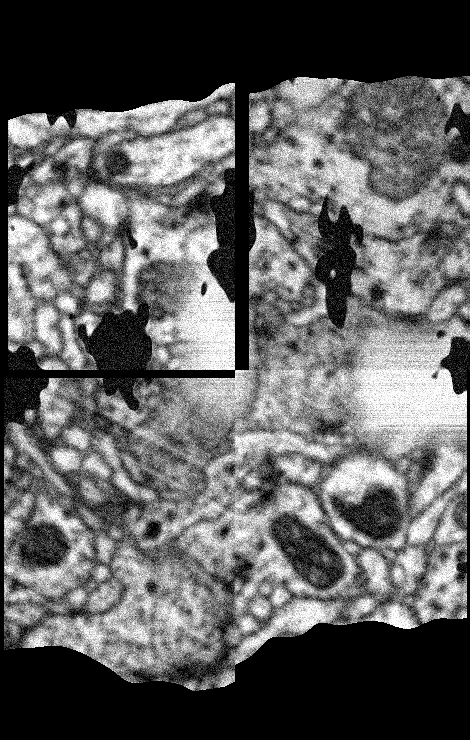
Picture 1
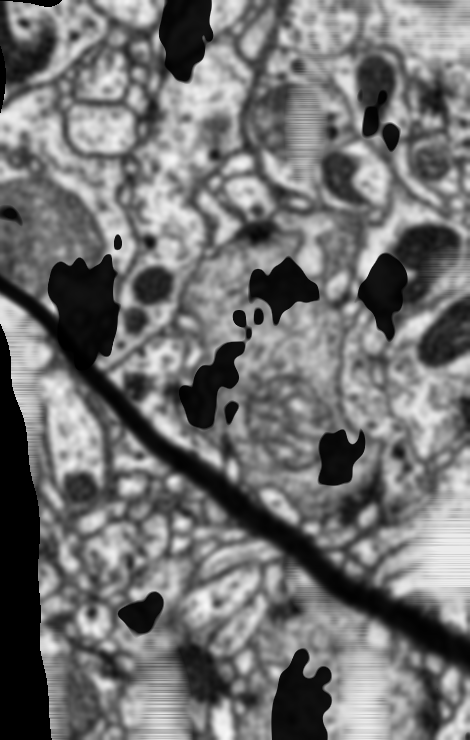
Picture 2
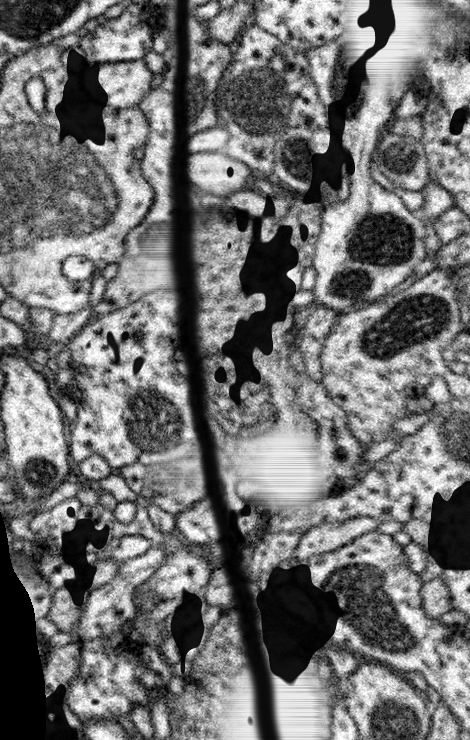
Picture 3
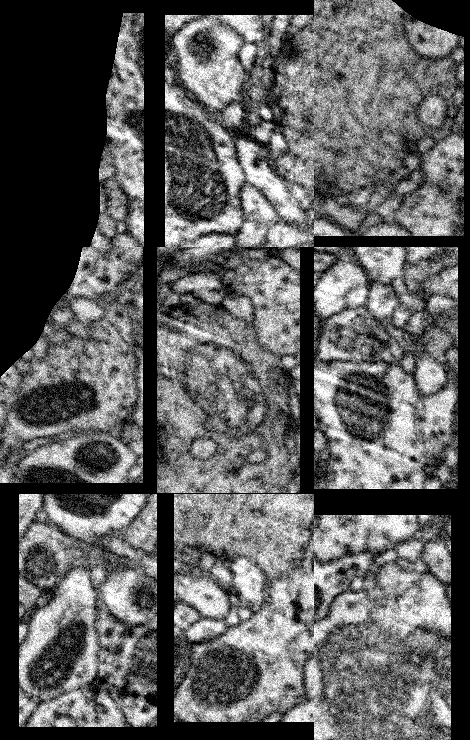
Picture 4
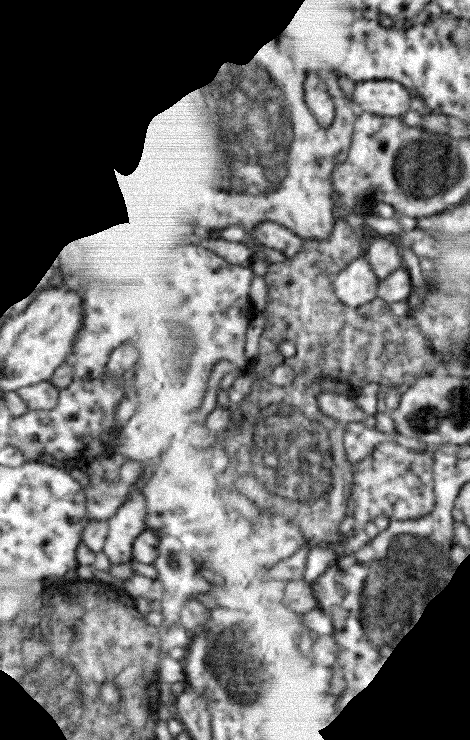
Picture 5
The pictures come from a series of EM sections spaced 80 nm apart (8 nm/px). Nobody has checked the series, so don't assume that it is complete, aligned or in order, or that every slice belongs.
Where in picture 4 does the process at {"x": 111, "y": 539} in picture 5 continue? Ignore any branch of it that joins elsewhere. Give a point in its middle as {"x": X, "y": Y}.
{"x": 346, "y": 284}

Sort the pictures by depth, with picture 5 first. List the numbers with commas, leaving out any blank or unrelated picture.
5, 4, 3, 2, 1

